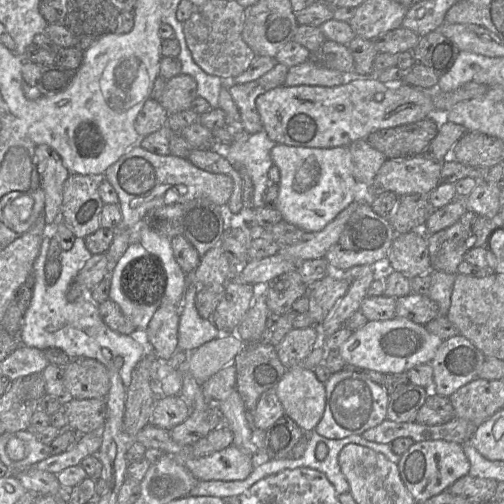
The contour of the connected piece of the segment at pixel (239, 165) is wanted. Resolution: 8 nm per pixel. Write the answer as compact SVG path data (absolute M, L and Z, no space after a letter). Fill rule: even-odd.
M264 130L256 134L243 132L224 148L224 157L238 171L245 170L253 183L254 208L265 206L264 193L269 186L269 170L274 165L271 150L277 143Z

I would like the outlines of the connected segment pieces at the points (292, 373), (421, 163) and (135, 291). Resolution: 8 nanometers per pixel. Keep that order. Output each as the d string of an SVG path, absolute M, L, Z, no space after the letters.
M303 365L287 369L275 389L285 415L294 420L305 433L314 431L325 411L326 390L325 385L317 378L313 369Z
M425 155L386 160L378 170L373 185L398 196L428 195L441 183L442 162Z
M147 255L131 260L123 269L121 273L120 281L119 281L119 275L111 274L115 276L115 284L121 286L122 293L133 303L141 304L141 305L149 305L161 301L167 285L167 275L164 266L162 264L162 261L157 258L158 258L157 256Z

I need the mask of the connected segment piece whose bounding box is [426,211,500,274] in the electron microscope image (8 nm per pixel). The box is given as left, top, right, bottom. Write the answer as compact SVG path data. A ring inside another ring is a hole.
M466 211L450 227L426 234L431 271L457 274L464 255L473 248L487 246L491 234L498 227L496 219Z

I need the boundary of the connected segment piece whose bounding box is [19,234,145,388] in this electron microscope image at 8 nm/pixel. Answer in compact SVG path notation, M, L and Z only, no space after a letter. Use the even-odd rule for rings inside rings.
M47 234L42 240L39 254L33 264L31 274L33 295L19 331L21 345L35 347L39 350L59 348L71 359L92 358L103 364L108 370L113 366L115 357L120 356L123 358L120 376L123 385L128 388L131 382L132 370L145 354L145 342L136 335L124 335L110 329L100 317L98 305L91 301L89 297L75 302L67 300L66 295L71 284L92 256L85 245L84 238L76 237L70 250L62 250L59 256L61 273L58 280L52 285L49 285L45 279L48 249L49 236Z

